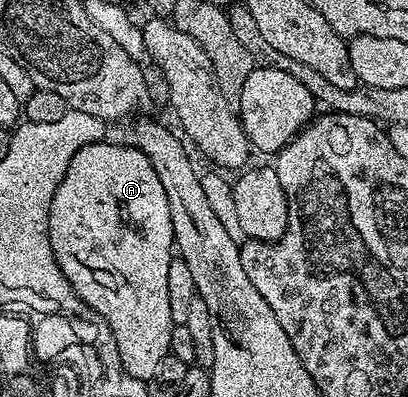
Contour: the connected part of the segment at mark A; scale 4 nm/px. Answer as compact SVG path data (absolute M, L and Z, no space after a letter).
M104 140L81 148L73 156L61 184L57 184L57 192L51 201L51 207L49 208L49 240L53 248L55 262L61 268L65 280L69 280L73 292L77 292L77 296L109 324L113 340L117 340L117 352L121 356L123 372L128 373L132 378L144 380L153 376L153 372L157 369L157 363L160 360L165 360L165 356L171 353L169 336L173 323L169 312L169 264L173 257L175 244L173 220L169 220L169 200L165 200L165 188L161 188L161 180L157 180L157 172L153 172L153 164L149 164L147 157L133 144L118 146L115 142Z

